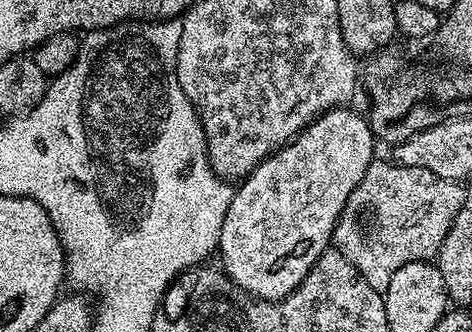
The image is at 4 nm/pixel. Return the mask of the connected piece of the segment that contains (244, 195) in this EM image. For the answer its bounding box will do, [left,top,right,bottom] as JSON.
[217,107,376,300]

